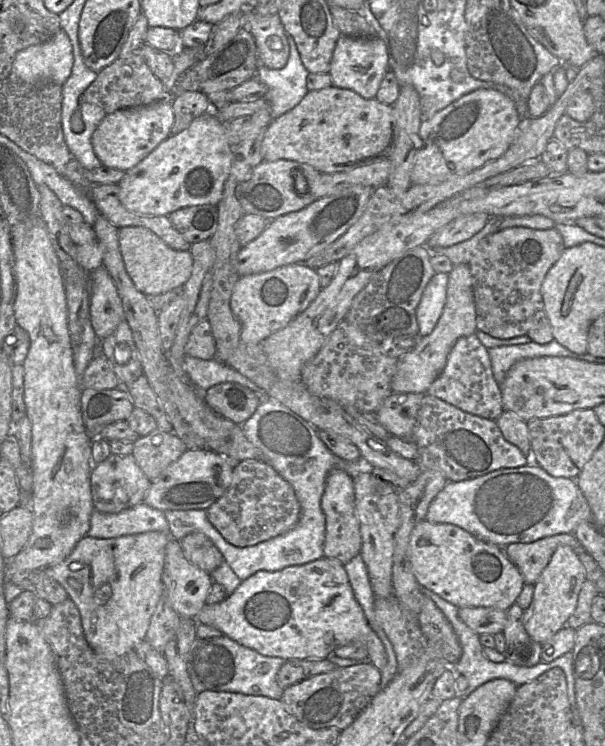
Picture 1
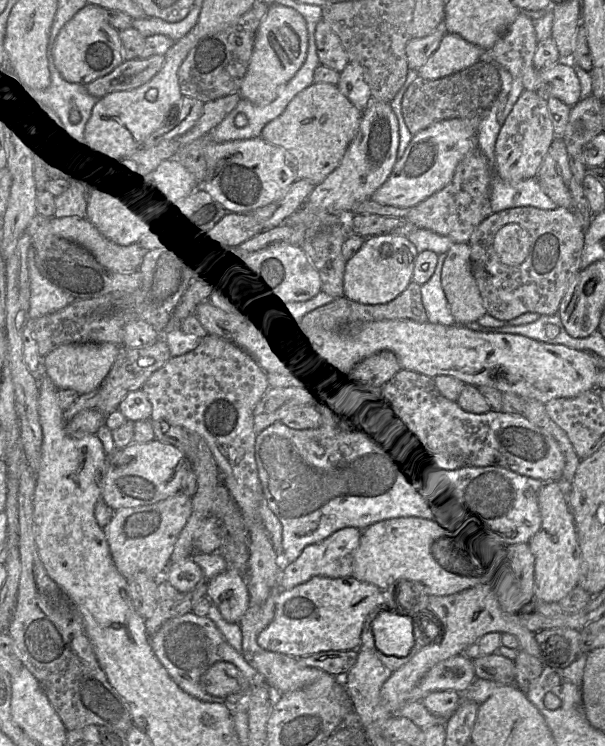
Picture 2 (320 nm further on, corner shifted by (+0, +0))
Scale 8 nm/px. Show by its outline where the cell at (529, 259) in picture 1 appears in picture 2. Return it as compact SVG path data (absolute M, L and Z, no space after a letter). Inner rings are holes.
M523 206L502 210L489 215L472 233L468 243L470 248L471 269L477 283L486 313L492 317L509 321L525 313L554 315L558 313L560 302L568 287L580 270L580 261L584 246L584 230L579 226L571 209L558 207L543 210ZM507 224L519 224L530 236L530 251L525 261L518 266L503 264L497 256L493 241L496 233Z

